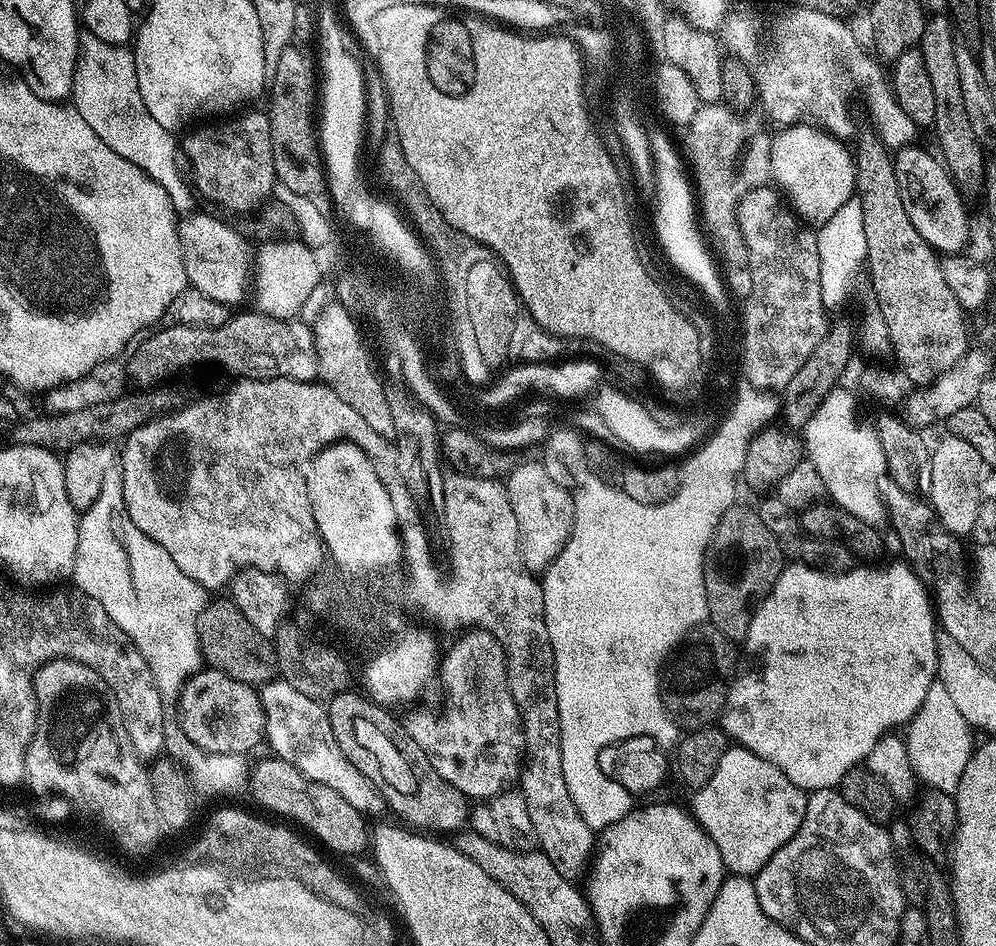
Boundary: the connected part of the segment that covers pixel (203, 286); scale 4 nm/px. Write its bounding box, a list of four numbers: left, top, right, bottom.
[180,213,250,306]

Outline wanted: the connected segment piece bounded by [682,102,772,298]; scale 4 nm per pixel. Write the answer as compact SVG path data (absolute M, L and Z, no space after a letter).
M723 102L701 104L686 126L685 132L688 133L684 136L684 146L682 144L686 164L694 181L694 196L698 201L698 216L703 231L722 265L724 283L729 293L736 298L748 297L752 289L750 258L746 250L746 238L742 238L742 230L738 226L736 207L750 189L767 185L772 174L772 136L751 128L744 120Z

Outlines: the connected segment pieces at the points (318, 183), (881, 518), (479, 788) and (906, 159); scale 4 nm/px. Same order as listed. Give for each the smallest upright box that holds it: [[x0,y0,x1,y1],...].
[[266,46,326,198],[803,387,887,526],[406,630,526,802],[894,146,968,253]]

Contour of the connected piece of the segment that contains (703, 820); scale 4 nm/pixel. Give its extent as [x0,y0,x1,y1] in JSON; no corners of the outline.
[690,746,808,878]

